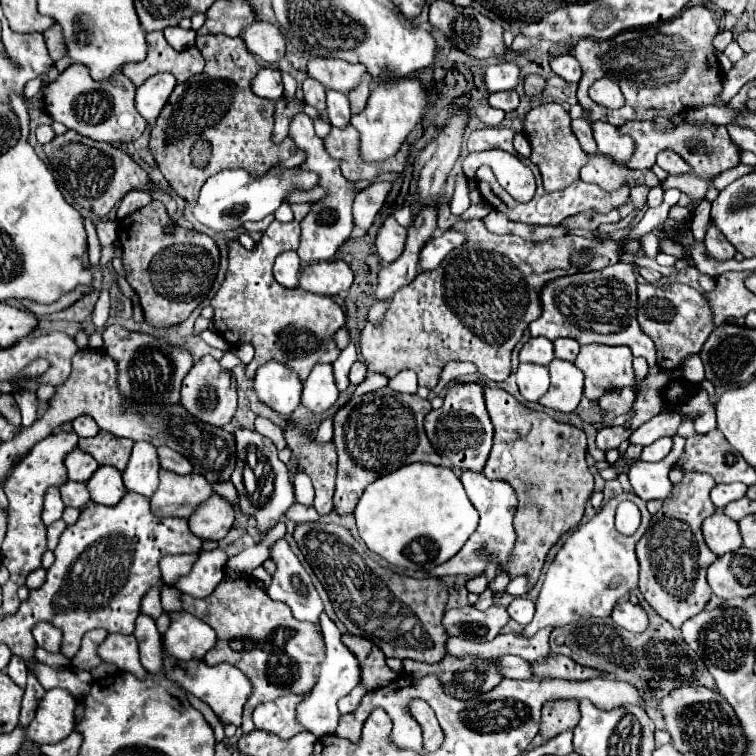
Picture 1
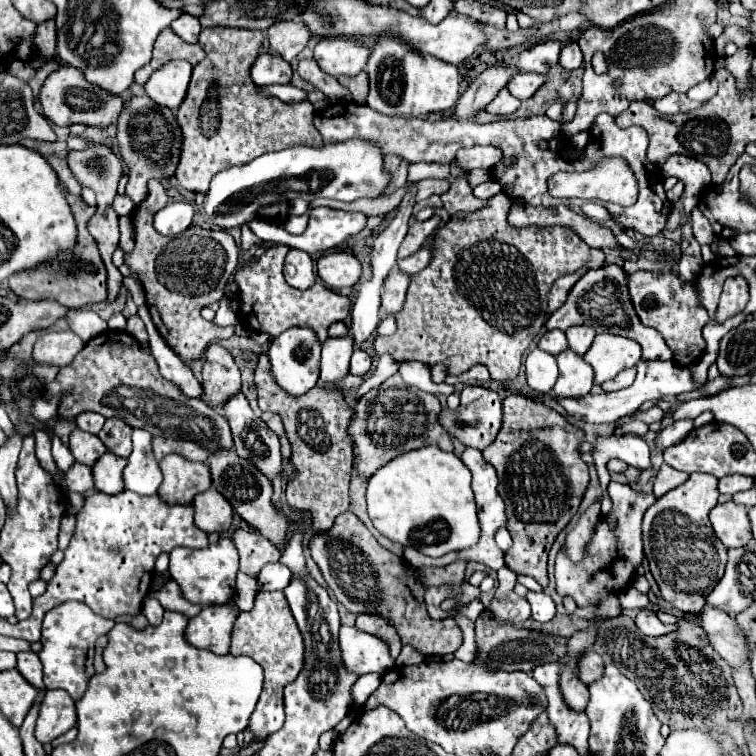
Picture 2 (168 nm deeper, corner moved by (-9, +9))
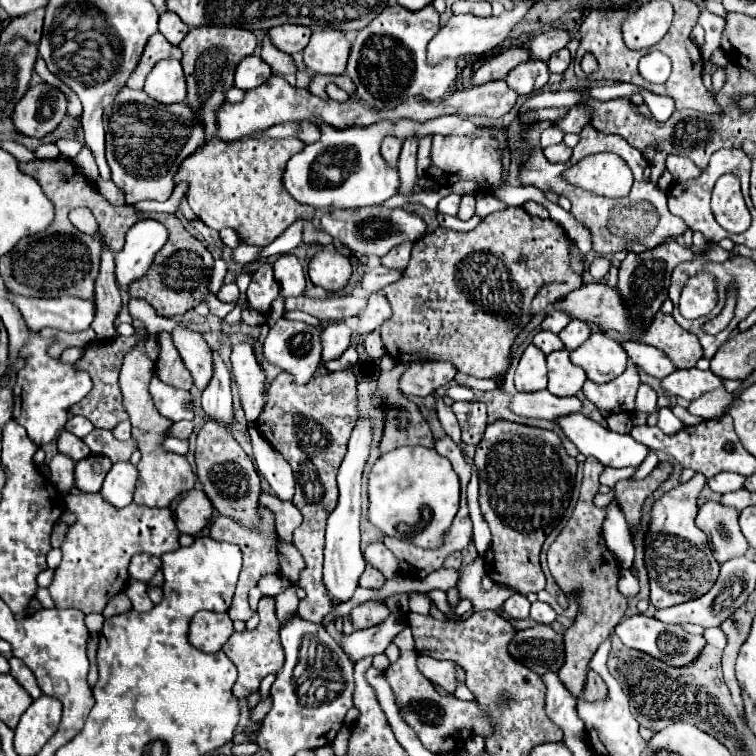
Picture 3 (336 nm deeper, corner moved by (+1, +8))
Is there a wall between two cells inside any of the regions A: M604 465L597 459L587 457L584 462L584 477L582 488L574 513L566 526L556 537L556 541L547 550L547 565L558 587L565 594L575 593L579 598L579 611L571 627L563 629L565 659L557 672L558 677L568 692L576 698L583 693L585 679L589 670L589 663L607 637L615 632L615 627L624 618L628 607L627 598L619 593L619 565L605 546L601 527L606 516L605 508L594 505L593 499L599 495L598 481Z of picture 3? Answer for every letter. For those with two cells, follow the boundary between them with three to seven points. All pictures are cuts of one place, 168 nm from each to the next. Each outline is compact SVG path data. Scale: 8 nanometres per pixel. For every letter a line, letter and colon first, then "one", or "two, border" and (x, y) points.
A: one

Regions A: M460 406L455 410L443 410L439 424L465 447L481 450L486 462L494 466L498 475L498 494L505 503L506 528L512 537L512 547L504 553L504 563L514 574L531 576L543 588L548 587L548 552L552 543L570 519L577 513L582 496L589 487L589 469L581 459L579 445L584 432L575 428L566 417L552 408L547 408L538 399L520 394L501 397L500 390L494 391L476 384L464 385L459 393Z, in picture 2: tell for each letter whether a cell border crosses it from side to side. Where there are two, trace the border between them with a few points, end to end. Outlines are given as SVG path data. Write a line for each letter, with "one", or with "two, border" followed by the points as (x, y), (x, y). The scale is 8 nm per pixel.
A: two, border (503, 397), (501, 401), (502, 416), (500, 427), (493, 440), (482, 451)

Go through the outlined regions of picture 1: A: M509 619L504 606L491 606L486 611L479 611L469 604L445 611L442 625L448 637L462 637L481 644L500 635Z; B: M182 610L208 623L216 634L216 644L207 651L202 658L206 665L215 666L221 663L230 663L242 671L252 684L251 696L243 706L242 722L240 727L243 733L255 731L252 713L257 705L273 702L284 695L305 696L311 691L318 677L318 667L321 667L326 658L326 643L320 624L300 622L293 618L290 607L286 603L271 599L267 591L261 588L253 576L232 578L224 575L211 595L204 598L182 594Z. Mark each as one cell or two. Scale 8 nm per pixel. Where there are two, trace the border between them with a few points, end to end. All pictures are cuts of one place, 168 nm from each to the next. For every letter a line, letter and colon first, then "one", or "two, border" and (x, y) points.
A: one
B: one

